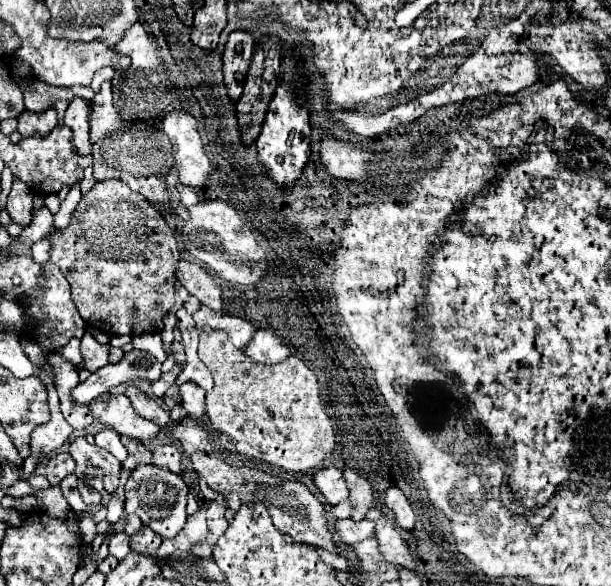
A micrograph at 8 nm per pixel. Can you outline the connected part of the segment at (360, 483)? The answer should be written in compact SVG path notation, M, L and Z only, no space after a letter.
M346 469L344 471L344 479L348 481L348 487L350 487L350 501L354 505L354 515L352 519L358 519L362 521L368 513L368 509L374 505L374 491L372 491L372 485L368 479L364 479L360 473L352 471L352 469Z

